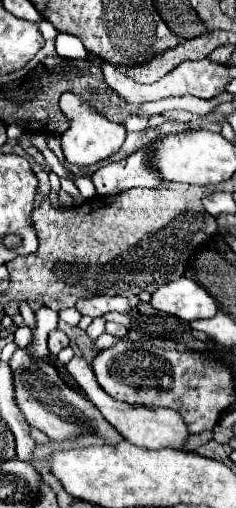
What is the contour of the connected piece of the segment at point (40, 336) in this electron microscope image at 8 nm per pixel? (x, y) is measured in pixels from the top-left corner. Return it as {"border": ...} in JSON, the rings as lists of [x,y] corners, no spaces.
{"border":[[[42,307],[40,311],[36,311],[36,329],[34,329],[34,351],[32,351],[32,357],[40,359],[40,357],[46,357],[48,355],[48,347],[46,347],[46,339],[48,339],[48,333],[54,331],[58,325],[58,313],[48,309],[48,307]]]}

